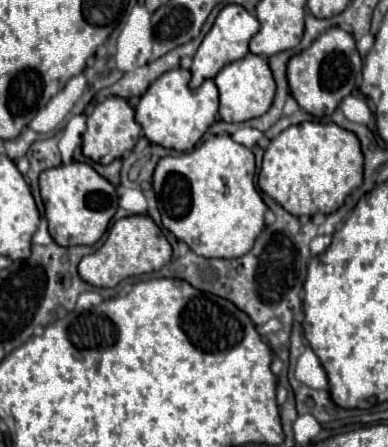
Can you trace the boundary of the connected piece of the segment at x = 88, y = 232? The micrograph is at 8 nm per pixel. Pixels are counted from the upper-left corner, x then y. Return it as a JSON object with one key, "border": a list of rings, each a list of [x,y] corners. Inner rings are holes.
{"border":[[[72,161],[68,165],[52,167],[40,173],[40,195],[46,207],[46,219],[50,225],[50,235],[58,245],[70,247],[74,245],[94,245],[104,231],[108,229],[110,219],[118,209],[116,187],[104,179],[96,169],[88,163]],[[100,193],[100,195],[94,195]]]}

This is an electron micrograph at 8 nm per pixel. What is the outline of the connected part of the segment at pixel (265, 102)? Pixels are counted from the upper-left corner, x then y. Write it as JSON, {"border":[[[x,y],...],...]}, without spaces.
{"border":[[[248,53],[240,61],[228,63],[214,77],[214,83],[218,85],[218,91],[220,91],[220,119],[228,123],[242,123],[264,115],[270,109],[276,93],[276,83],[274,83],[268,59],[254,53]]]}

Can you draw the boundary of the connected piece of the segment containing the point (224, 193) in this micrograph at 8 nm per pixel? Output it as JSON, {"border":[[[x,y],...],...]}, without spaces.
{"border":[[[228,133],[214,135],[188,153],[162,157],[154,171],[154,191],[162,225],[200,257],[242,257],[252,249],[264,229],[264,215],[268,211],[254,187],[254,171],[254,153],[232,141]]]}

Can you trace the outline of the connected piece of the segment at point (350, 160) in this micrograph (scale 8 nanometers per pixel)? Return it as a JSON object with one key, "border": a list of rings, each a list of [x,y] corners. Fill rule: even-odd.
{"border":[[[304,121],[288,127],[270,141],[258,175],[258,187],[296,217],[314,213],[328,215],[344,203],[352,189],[362,185],[362,179],[364,155],[358,137],[336,123]]]}

